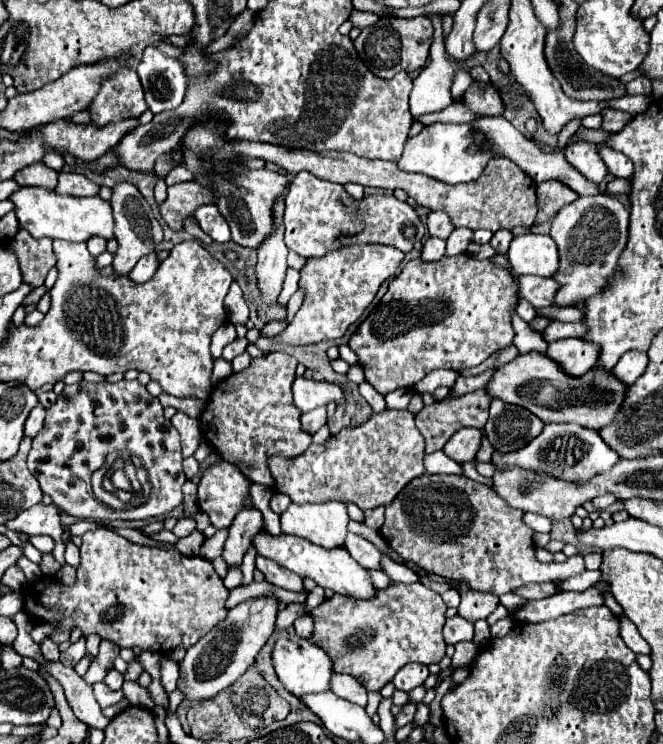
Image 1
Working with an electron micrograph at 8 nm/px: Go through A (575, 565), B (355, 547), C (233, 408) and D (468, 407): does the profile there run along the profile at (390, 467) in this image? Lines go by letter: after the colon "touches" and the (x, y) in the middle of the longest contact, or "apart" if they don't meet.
A: touches (403, 487)
B: apart
C: touches (285, 458)
D: touches (421, 434)

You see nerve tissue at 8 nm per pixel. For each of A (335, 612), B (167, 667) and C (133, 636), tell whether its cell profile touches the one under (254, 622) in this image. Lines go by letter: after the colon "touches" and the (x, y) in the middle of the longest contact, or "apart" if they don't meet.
A: apart
B: touches (178, 676)
C: touches (210, 630)

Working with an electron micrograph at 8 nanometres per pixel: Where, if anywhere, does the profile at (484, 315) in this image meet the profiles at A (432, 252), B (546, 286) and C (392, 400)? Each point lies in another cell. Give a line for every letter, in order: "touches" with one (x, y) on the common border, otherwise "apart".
A: touches (431, 262)
B: touches (518, 286)
C: touches (399, 389)

